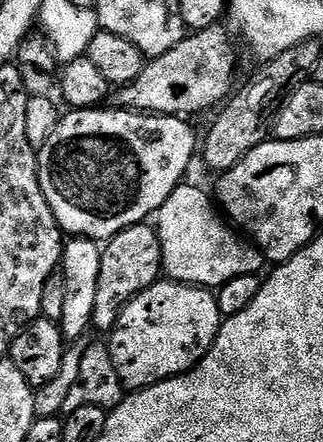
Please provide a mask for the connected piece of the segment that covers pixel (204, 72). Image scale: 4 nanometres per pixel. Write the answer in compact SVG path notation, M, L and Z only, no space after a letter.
M217 23L211 28L184 35L183 40L173 46L173 50L150 57L135 81L122 85L114 93L114 103L128 112L184 118L191 118L194 112L203 112L206 108L214 109L222 105L236 87L232 33L223 27L222 23Z

